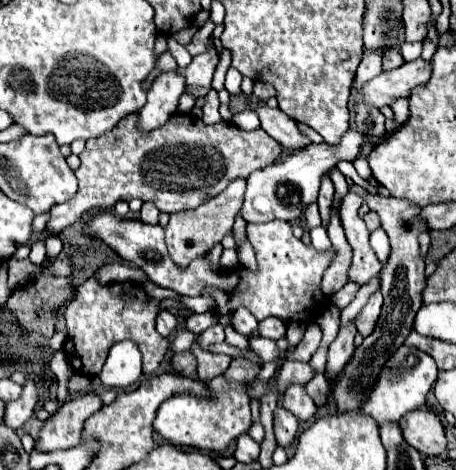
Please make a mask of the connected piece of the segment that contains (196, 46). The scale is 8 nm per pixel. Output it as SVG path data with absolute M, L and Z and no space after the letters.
M208 20L208 22L206 22L206 24L204 24L196 34L194 34L192 42L188 44L188 52L190 52L192 56L196 56L196 54L208 50L208 44L212 44L212 40L210 40L212 30L214 30L214 22Z

